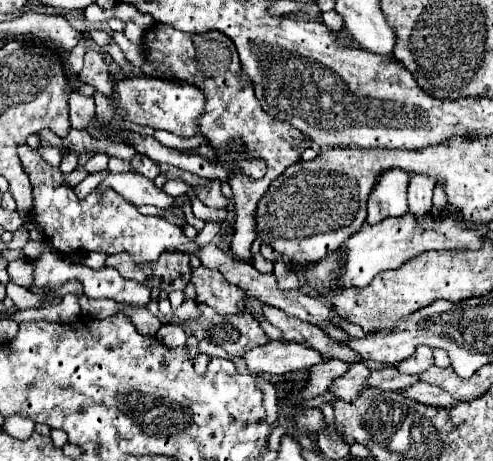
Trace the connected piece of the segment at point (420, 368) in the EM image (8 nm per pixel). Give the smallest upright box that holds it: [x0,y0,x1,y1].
[396,346,434,374]

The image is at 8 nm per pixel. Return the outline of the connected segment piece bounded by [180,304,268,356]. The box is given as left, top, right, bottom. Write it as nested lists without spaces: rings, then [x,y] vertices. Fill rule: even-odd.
[[[206,304],[198,306],[200,316],[180,324],[186,334],[194,334],[198,340],[208,338],[212,344],[224,348],[232,356],[244,356],[248,348],[268,342],[268,336],[260,328],[258,320],[254,320],[250,314],[220,316]]]

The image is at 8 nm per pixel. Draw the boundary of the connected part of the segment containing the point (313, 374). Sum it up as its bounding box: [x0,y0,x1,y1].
[298,360,350,398]

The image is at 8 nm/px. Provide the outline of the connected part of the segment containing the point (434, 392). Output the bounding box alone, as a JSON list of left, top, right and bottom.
[400,382,456,408]

